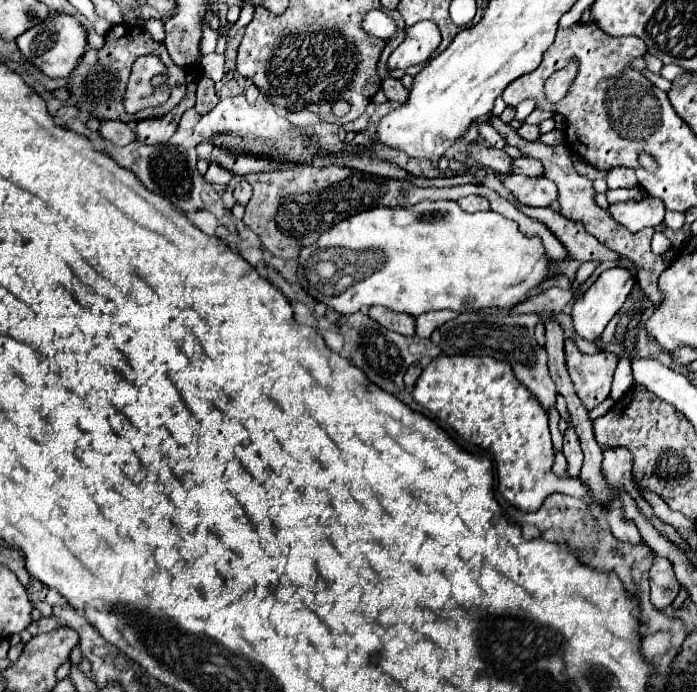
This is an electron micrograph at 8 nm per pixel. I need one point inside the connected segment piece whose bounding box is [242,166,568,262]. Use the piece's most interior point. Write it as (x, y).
(290, 208)

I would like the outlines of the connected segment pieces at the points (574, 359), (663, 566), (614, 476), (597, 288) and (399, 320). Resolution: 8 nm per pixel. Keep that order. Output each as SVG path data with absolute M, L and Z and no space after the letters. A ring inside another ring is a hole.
M566 340L566 368L570 380L574 384L576 396L580 398L586 410L592 410L600 402L604 402L610 394L612 374L616 370L618 356L602 350L600 354L588 356L574 348L572 340Z
M652 552L652 568L650 568L650 588L652 588L652 604L658 610L670 606L680 590L680 584L672 570L672 562L654 552Z
M626 448L616 450L604 450L604 462L602 472L606 480L612 484L614 490L628 490L628 493L636 500L638 509L642 513L652 513L652 507L639 494L634 485L632 476L633 456Z
M614 266L614 268L608 268L606 272L600 274L600 278L590 286L590 290L586 294L582 294L576 302L574 302L574 308L572 308L572 328L576 332L576 336L584 338L584 340L598 340L600 334L604 332L606 324L616 316L616 312L622 308L624 300L628 298L630 290L634 286L634 278L632 274L626 270L626 268L620 268L620 266Z
M372 306L368 310L368 316L392 332L398 332L402 336L414 336L414 316L410 314L394 314L388 312L388 308Z

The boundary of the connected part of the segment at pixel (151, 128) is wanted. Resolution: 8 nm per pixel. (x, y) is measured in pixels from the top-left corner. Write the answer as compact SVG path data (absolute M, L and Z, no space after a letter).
M190 68L186 72L186 96L180 104L176 104L166 116L160 116L160 118L146 118L146 120L140 120L138 126L136 126L136 138L144 144L158 144L158 142L164 142L168 140L174 130L178 128L178 122L180 122L180 116L194 106L194 94L196 94L196 84L200 78L194 78L200 74L200 68Z

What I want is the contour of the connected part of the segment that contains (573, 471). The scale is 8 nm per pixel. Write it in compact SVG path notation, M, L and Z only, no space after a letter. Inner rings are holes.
M572 424L568 426L568 430L564 434L562 454L568 460L568 476L570 478L578 478L580 476L580 468L582 468L582 452L580 452L580 442L578 442L578 436L576 436Z

